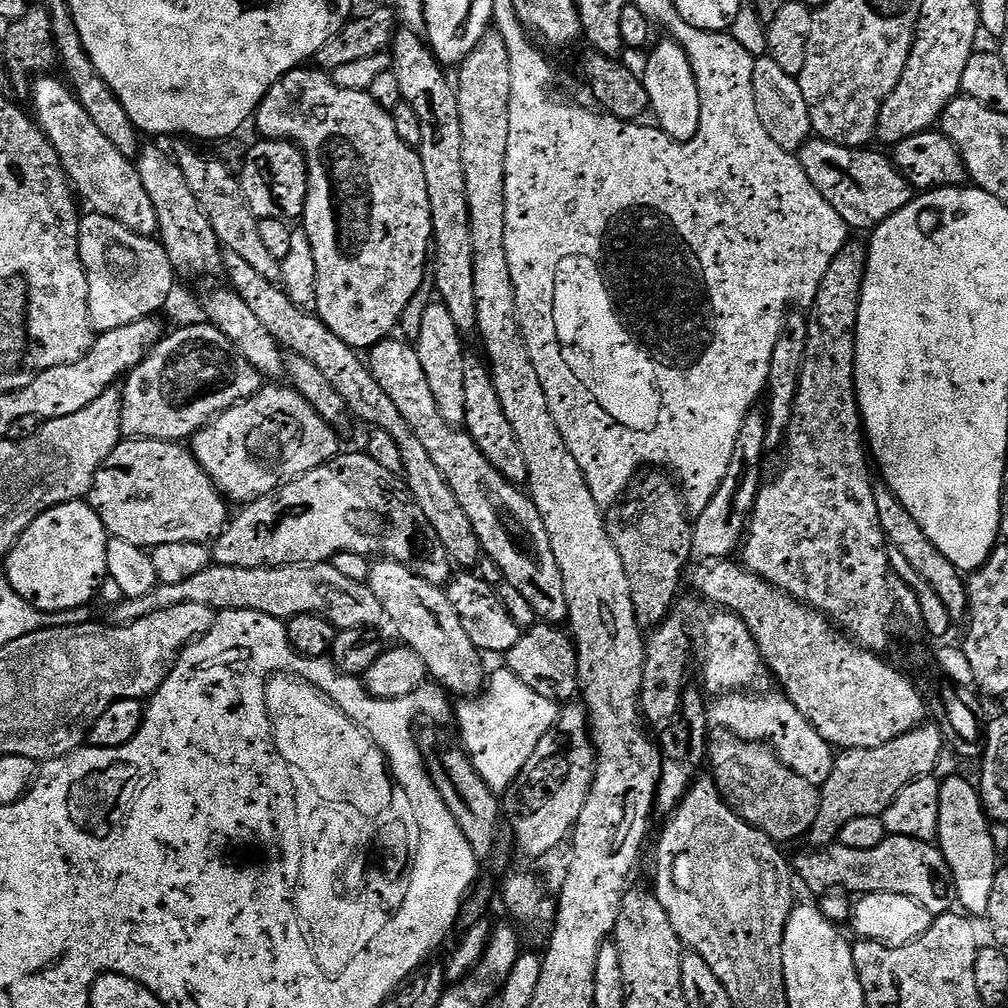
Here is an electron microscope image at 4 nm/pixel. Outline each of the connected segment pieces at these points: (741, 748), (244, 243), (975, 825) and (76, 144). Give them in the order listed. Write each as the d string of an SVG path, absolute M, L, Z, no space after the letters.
M721 731L719 735L711 741L707 759L710 768L712 764L711 777L733 810L774 841L807 837L814 818L818 818L817 785L806 782L806 778L784 764L769 745L758 740L743 740L731 732Z
M177 139L175 144L176 165L182 170L182 174L186 174L186 182L194 193L194 198L198 198L198 206L202 206L202 214L210 218L210 226L214 226L214 234L220 240L221 249L241 255L242 258L246 258L246 262L250 262L250 266L254 266L254 270L258 270L258 274L279 281L280 261L274 258L274 254L270 254L266 242L262 242L262 234L258 230L260 221L246 202L246 194L240 185L239 175L231 172L221 160L195 152L188 145L191 143L187 139Z
M948 776L940 780L936 840L940 853L944 855L954 874L959 907L972 918L987 917L990 906L990 889L994 886L994 874L998 867L996 840L992 837L991 826L993 827L990 817L984 811L984 802L973 781L971 784L960 776Z
M52 74L41 75L37 79L40 81L31 85L32 104L36 107L34 119L60 155L75 191L88 199L87 207L91 211L114 218L114 222L122 222L122 226L134 230L134 234L155 237L160 231L158 214L154 214L154 202L150 202L146 186L142 186L135 163L118 154L117 148L99 132L98 126L94 126L90 114L82 110L71 87L63 79L55 80L54 77Z

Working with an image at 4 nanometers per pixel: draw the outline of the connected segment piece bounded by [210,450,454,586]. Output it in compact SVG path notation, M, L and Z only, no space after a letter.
M345 451L339 456L335 456L329 464L318 466L314 470L310 470L306 474L302 474L302 478L298 478L294 482L290 482L286 486L279 488L277 492L271 492L268 496L263 496L257 500L253 500L251 504L243 505L239 509L240 513L233 515L227 526L224 527L224 532L211 545L210 551L212 559L217 564L222 566L246 566L247 568L257 568L258 566L282 566L283 564L323 564L333 560L339 552L349 552L350 554L362 554L369 558L383 558L386 560L397 560L400 564L405 564L406 567L414 570L422 578L426 578L426 582L431 584L447 585L454 575L454 565L450 554L446 550L446 546L442 546L442 538L434 536L430 538L426 544L424 552L417 556L414 550L416 542L416 534L418 528L422 528L427 535L435 535L434 526L430 526L430 522L426 518L426 513L422 511L422 506L418 506L418 502L414 498L412 491L408 489L407 483L397 473L385 470L384 467L378 466L378 462L374 462L374 458L370 458L367 451L360 452Z

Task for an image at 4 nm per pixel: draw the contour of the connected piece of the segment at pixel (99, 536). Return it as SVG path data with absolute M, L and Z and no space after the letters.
M71 500L65 504L54 506L46 510L18 538L16 545L10 550L8 559L3 561L2 570L8 575L10 586L26 602L30 602L37 610L45 614L57 612L71 612L74 608L91 605L100 583L105 583L108 575L106 566L106 552L109 542L108 531L104 528L102 518L92 509L92 505L84 500Z

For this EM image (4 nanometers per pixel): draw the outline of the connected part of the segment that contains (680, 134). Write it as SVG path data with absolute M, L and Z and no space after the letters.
M664 38L654 48L647 53L648 61L644 64L644 72L642 71L651 115L656 115L655 123L660 131L672 140L692 140L702 123L702 94L698 90L696 69L690 66L686 50L682 50L682 46L678 46L673 39Z

